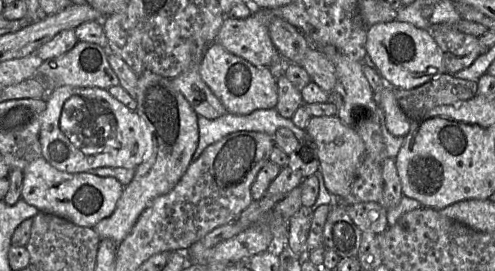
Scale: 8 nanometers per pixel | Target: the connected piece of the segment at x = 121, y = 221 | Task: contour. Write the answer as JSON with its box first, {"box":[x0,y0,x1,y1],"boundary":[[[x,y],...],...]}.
{"box":[94,72,199,244],"boundary":[[[144,72],[138,76],[136,94],[136,112],[147,125],[152,137],[152,152],[137,168],[131,183],[124,187],[113,214],[101,220],[94,230],[101,239],[110,239],[120,244],[131,232],[141,213],[157,197],[169,193],[185,174],[193,161],[193,154],[199,140],[198,116],[185,97],[171,83],[171,79],[162,77],[152,72]]]}

